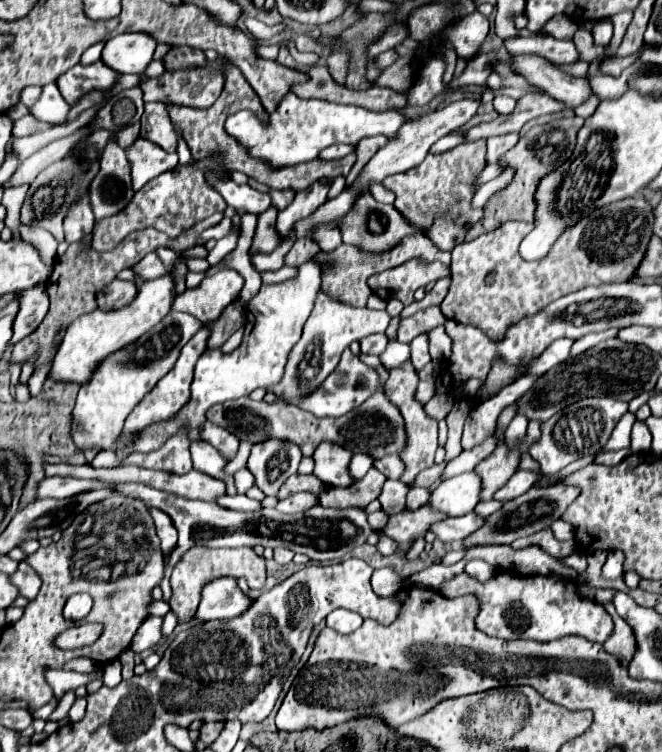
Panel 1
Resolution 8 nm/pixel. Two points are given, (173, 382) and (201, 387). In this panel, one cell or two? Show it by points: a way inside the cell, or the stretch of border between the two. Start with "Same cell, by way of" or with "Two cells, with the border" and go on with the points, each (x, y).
Two cells, with the border (126, 441), (134, 437), (141, 429), (147, 428), (150, 424), (175, 416), (176, 412), (183, 408), (184, 404), (188, 403), (194, 372)

